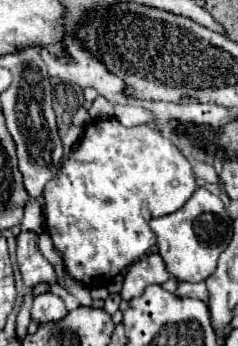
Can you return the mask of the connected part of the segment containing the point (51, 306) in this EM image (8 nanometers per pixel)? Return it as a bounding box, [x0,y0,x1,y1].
[32,292,66,324]

